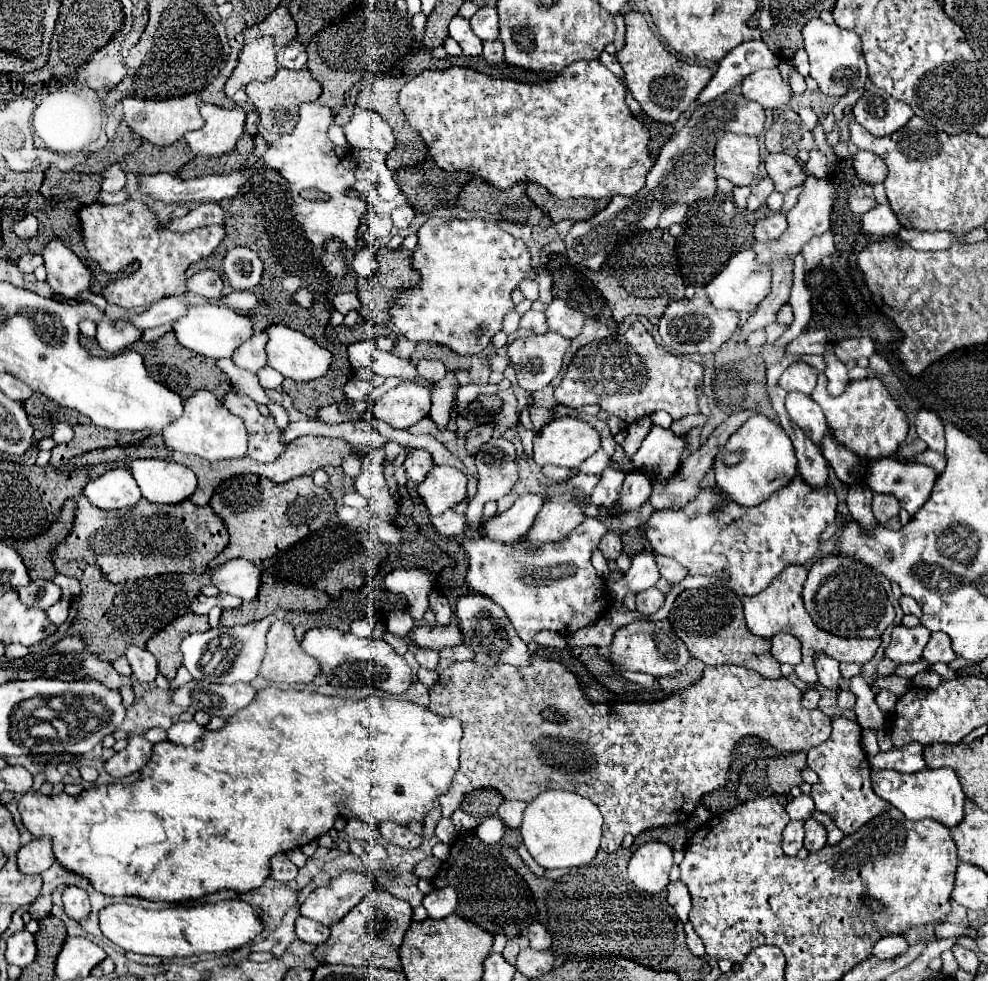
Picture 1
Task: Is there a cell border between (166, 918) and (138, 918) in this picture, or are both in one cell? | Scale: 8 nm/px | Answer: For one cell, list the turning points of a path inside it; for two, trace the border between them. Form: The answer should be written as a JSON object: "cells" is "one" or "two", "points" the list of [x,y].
{"cells":"one","points":[[152,920]]}

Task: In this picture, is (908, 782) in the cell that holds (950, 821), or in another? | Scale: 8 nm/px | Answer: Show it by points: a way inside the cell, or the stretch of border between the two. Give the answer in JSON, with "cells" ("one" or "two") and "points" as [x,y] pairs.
{"cells":"one","points":[[950,815],[914,795]]}

